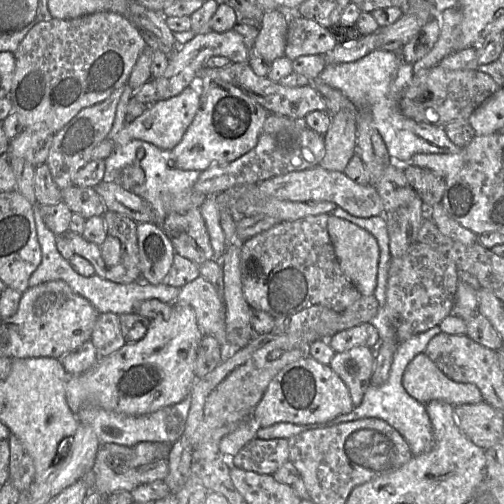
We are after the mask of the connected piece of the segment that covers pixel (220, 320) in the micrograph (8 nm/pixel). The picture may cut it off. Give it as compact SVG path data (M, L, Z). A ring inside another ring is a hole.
M202 275L183 286L177 303L190 306L205 335L214 336L220 344L229 344L225 330L225 304L215 286Z

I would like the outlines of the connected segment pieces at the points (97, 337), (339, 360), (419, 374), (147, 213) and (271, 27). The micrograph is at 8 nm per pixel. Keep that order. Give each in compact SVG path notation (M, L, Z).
M112 312L100 313L95 322L91 341L100 358L113 354L127 343L121 332L119 316Z
M365 346L354 347L334 355L329 366L349 389L353 404L359 406L370 385L375 365L375 350Z
M424 353L416 355L407 365L402 384L406 392L422 404L432 400L441 400L452 406L483 402L481 391L477 386L470 383L458 383L449 379Z
M103 179L94 187L104 202L107 211L123 214L136 223L157 223L157 217L151 206L138 195L128 192L115 182Z
M266 11L259 25L259 34L253 44L252 54L269 61L285 56L288 18L280 11Z

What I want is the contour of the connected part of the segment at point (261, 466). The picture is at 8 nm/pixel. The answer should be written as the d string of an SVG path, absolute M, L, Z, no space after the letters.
M260 439L249 441L230 459L231 467L254 471L259 474L274 474L289 460L289 439Z

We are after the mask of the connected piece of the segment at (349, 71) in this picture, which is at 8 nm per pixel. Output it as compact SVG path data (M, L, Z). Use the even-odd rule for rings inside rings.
M376 49L355 62L327 63L318 80L340 90L358 111L366 110L370 113L393 162L407 165L418 153L459 153L463 148L448 138L443 126L417 122L401 113L399 99L413 76L413 64L405 62L397 53Z

